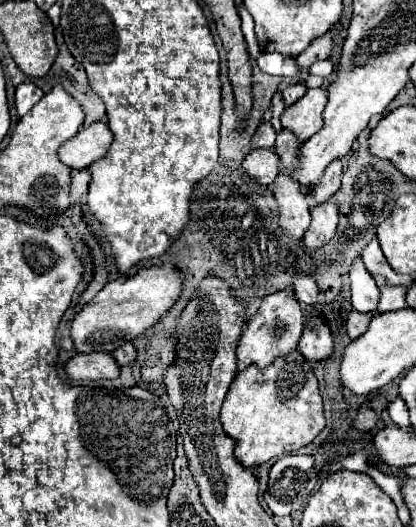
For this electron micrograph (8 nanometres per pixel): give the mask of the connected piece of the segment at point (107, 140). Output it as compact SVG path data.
M96 121L90 127L82 127L72 139L64 141L58 149L58 157L70 169L86 169L108 153L112 137L110 127L104 121Z

